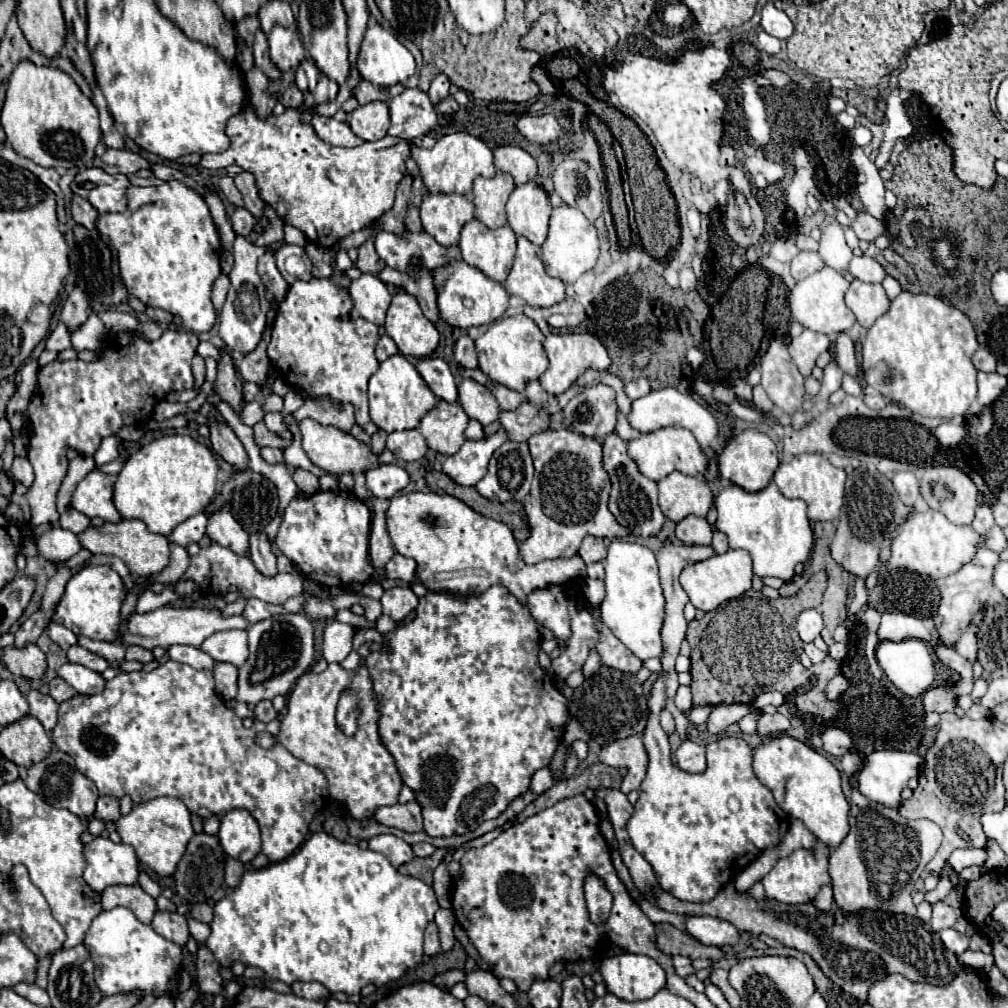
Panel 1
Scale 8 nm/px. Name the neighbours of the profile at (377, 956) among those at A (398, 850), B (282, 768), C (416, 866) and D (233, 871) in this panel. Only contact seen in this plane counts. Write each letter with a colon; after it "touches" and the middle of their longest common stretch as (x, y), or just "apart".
A: touches (383, 856)
B: touches (291, 854)
C: touches (413, 876)
D: touches (240, 880)

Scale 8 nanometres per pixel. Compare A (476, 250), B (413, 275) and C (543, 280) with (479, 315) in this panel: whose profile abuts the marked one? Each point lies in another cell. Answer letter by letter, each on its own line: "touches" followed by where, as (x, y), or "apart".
A: touches (480, 270)
B: touches (436, 295)
C: touches (505, 289)

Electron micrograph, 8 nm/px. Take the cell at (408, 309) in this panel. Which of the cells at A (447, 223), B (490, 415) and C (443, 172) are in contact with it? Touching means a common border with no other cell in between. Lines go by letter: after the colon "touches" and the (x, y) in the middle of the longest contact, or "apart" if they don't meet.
A: apart
B: apart
C: apart

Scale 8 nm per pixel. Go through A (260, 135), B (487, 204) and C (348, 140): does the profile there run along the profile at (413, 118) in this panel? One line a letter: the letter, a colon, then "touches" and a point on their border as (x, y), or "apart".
A: touches (399, 137)
B: apart
C: apart

